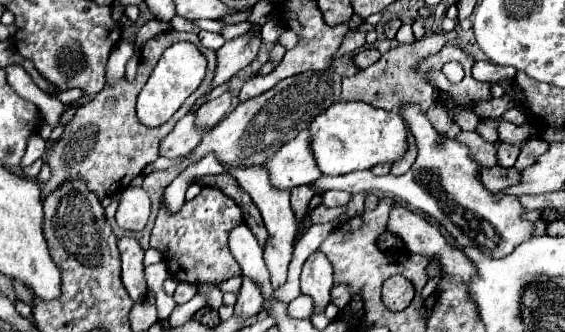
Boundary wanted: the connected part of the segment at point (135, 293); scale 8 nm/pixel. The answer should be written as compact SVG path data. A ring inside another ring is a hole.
M128 236L118 240L118 250L120 250L120 256L122 256L122 282L124 282L124 288L130 294L130 298L134 302L138 302L148 290L146 280L144 280L144 264L142 264L144 250L138 244L136 238L128 238Z

